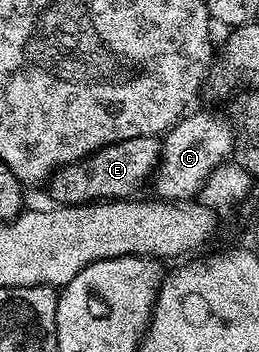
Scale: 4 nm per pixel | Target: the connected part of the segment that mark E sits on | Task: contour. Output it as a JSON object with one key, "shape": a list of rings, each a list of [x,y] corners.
{"shape":[[[136,137],[126,141],[117,141],[114,145],[105,145],[93,153],[88,153],[83,159],[73,161],[69,165],[62,165],[47,178],[49,185],[50,202],[58,206],[91,205],[94,202],[105,202],[114,199],[129,199],[141,188],[146,188],[147,182],[152,178],[158,163],[161,161],[162,142],[157,137]]]}

